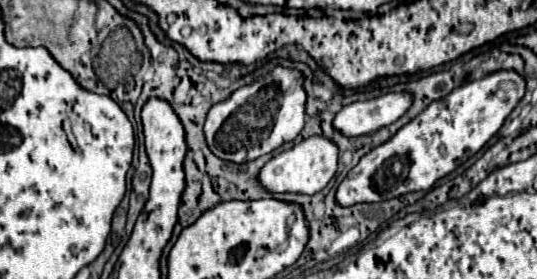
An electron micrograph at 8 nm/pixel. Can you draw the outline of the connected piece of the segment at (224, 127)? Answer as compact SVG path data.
M275 66L269 74L241 86L227 100L215 104L205 120L205 138L211 152L223 160L249 162L273 152L299 136L305 124L305 78L297 68Z

